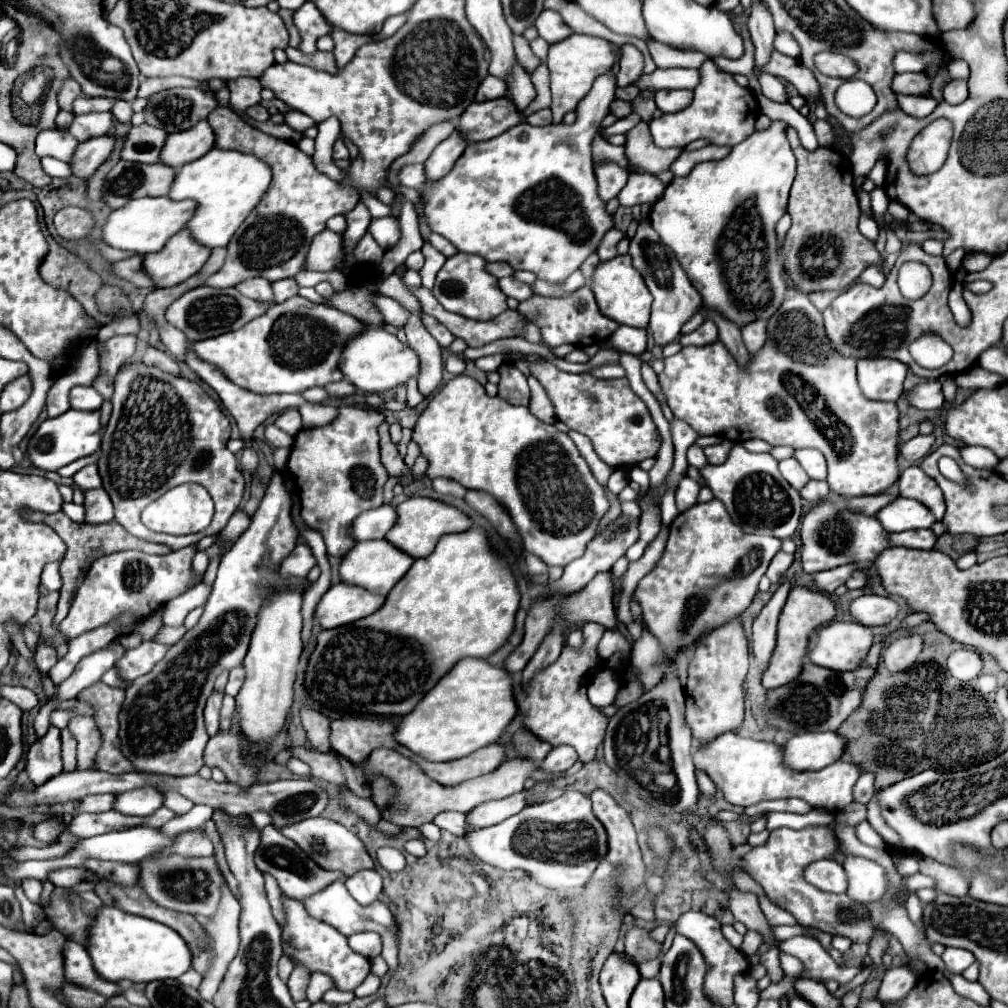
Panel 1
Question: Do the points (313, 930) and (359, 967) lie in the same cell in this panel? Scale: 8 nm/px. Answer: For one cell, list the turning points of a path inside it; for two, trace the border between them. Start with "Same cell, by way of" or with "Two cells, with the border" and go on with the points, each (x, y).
Same cell, by way of (323, 946), (341, 950), (336, 964), (348, 964), (359, 966)

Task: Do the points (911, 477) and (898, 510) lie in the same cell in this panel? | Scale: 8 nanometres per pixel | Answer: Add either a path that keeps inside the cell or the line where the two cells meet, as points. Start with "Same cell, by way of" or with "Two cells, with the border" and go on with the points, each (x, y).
Two cells, with the border (900, 497), (918, 500), (918, 502), (921, 502), (922, 504), (924, 504), (924, 506), (927, 506), (934, 513), (934, 516), (936, 517), (937, 521)

